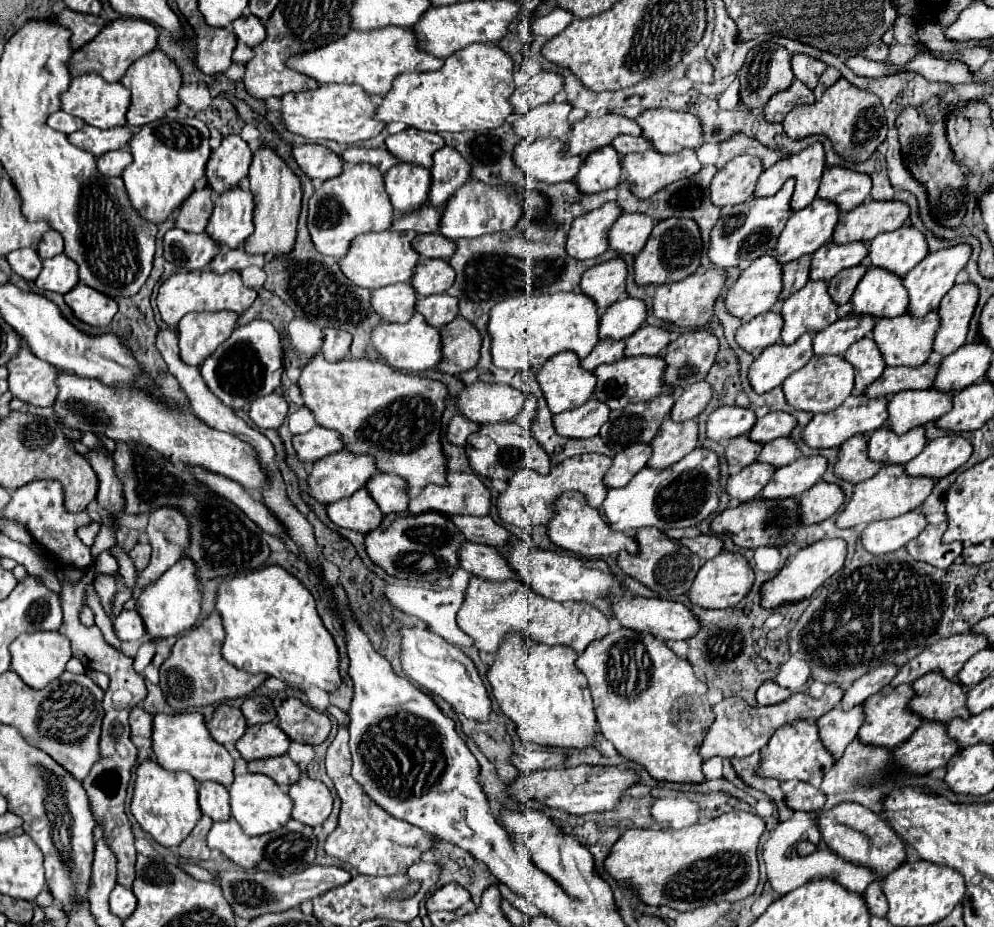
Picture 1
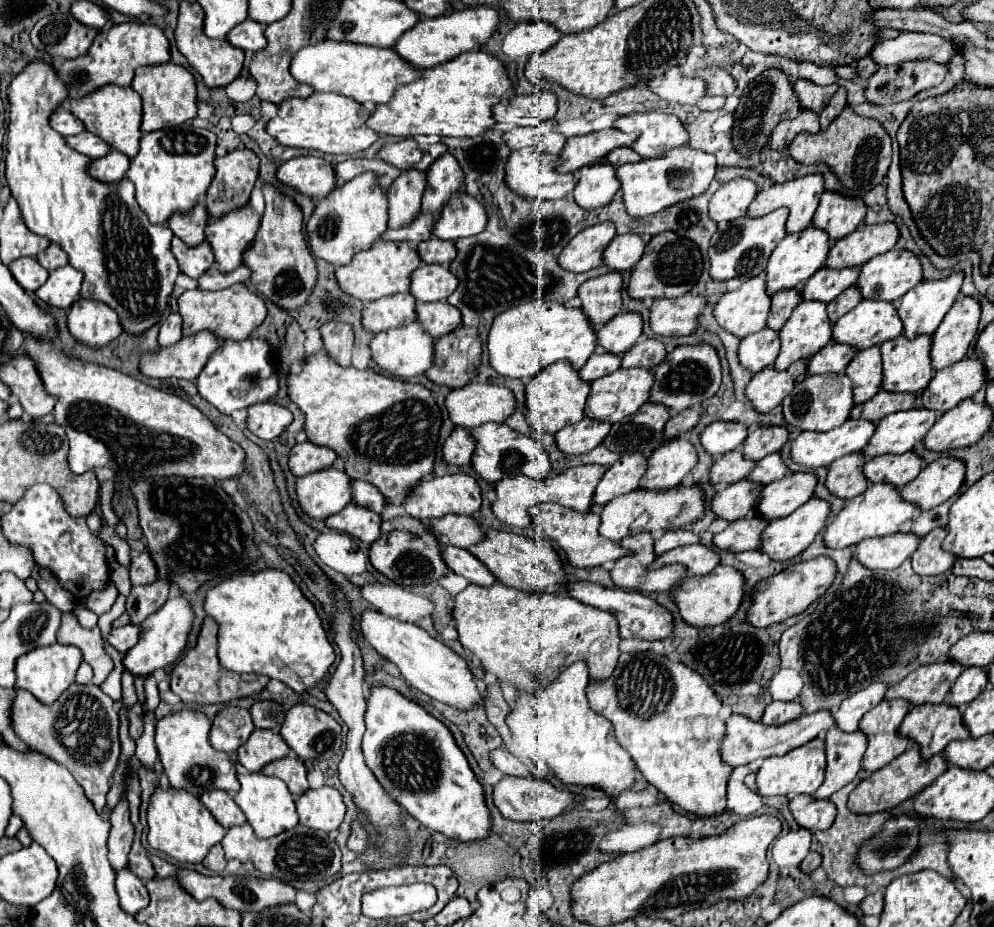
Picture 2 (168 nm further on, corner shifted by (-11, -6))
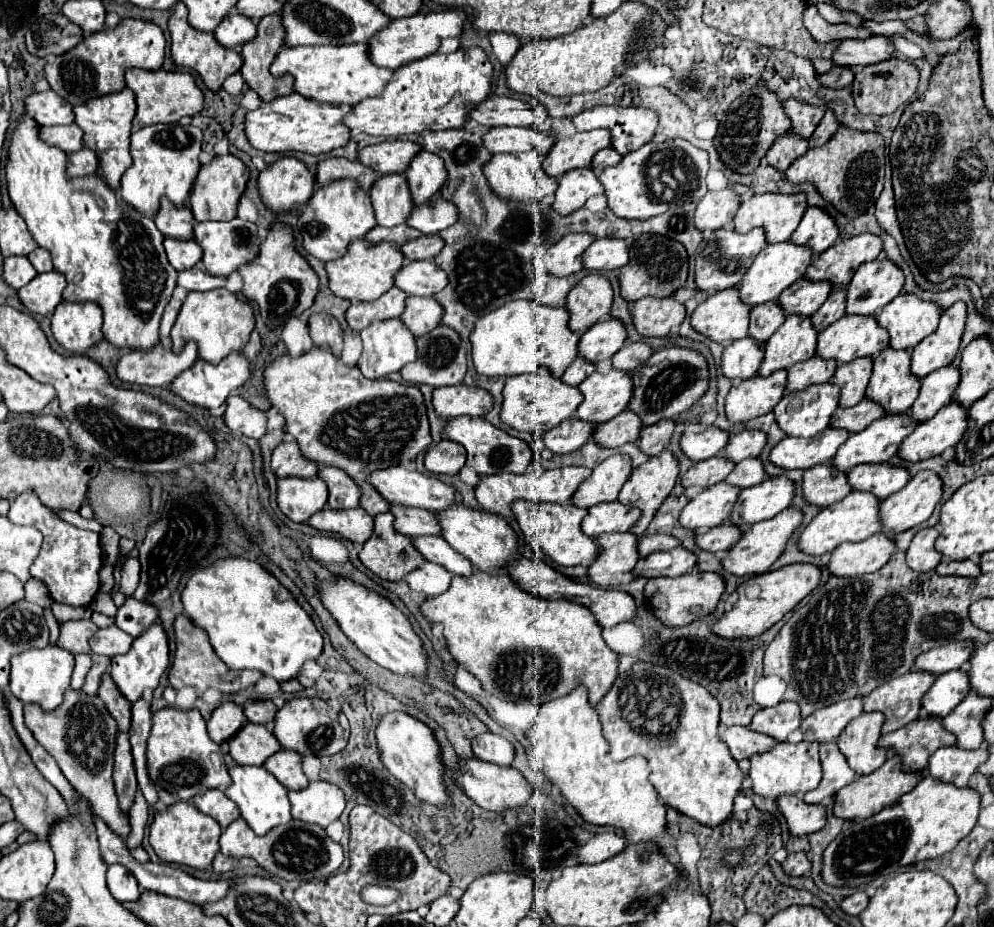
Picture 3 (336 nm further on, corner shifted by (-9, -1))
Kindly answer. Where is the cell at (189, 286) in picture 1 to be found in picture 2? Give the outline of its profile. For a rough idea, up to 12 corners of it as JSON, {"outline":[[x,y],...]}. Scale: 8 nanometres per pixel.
{"outline":[[238,284],[178,298],[184,336],[246,340],[266,304]]}

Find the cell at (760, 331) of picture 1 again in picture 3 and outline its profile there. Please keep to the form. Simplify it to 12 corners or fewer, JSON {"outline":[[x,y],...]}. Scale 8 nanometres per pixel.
{"outline":[[754,337],[726,343],[722,373],[750,379],[764,361]]}

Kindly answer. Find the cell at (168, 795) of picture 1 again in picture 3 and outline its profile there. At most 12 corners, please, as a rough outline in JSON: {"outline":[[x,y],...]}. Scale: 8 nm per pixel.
{"outline":[[178,801],[156,811],[150,845],[166,863],[204,869],[220,825]]}

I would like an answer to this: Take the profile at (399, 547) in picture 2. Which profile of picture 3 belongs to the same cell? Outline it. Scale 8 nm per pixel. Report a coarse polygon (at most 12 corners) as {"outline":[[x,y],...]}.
{"outline":[[392,513],[374,517],[360,561],[386,581],[426,563]]}

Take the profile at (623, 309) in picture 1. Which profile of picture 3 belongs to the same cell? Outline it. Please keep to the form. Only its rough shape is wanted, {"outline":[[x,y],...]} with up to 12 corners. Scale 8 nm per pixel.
{"outline":[[610,317],[580,337],[578,351],[598,363],[626,343],[626,325]]}

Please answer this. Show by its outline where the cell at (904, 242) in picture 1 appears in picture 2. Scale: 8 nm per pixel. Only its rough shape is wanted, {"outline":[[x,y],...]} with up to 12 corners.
{"outline":[[898,248],[866,262],[856,288],[894,302],[922,282],[920,260]]}

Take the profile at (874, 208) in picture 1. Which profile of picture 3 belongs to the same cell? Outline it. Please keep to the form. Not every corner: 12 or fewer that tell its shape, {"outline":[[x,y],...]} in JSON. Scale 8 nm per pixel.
{"outline":[[860,233],[822,251],[806,271],[810,281],[846,285],[882,251],[882,239]]}

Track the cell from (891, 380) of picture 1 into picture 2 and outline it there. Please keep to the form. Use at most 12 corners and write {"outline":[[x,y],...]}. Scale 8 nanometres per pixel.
{"outline":[[880,390],[850,410],[854,420],[880,418],[914,408],[912,394]]}

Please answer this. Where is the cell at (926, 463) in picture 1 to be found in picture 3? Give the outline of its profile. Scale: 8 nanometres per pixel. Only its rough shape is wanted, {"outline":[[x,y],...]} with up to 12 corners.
{"outline":[[916,473],[882,501],[882,529],[900,533],[924,523],[942,479]]}

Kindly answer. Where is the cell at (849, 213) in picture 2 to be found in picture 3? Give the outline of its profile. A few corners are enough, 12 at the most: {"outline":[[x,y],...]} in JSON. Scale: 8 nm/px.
{"outline":[[808,207],[794,243],[822,253],[840,239],[822,207]]}

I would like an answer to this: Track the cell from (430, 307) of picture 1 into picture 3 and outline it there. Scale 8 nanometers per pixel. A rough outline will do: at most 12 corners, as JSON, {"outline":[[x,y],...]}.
{"outline":[[408,297],[400,319],[416,337],[442,323],[434,297]]}

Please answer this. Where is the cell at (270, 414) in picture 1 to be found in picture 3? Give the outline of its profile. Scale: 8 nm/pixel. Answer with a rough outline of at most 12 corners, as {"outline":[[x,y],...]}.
{"outline":[[230,395],[226,425],[240,435],[260,439],[268,413],[240,395]]}

